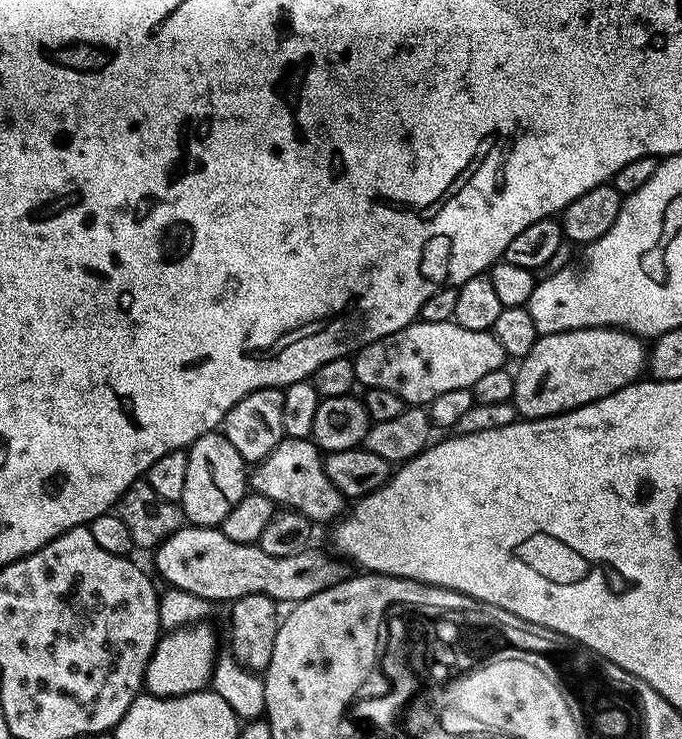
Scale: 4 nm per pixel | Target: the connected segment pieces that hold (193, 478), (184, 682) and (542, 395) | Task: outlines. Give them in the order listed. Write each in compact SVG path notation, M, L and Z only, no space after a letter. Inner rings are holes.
M219 431L207 432L198 438L187 449L187 453L186 483L178 502L184 510L184 519L197 528L220 526L246 493L246 485L250 480L246 462Z
M211 623L189 624L186 628L165 631L152 651L146 666L144 688L150 696L181 696L191 692L202 692L209 687L212 668L218 659L216 636Z
M583 328L549 336L537 335L534 350L530 350L530 354L519 361L517 368L520 369L515 369L514 372L511 401L523 419L541 420L547 416L557 416L581 408L590 402L598 402L626 386L637 383L646 368L646 344L641 337L617 328Z

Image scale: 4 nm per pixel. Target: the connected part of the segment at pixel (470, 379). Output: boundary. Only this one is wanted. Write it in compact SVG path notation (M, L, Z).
M417 319L386 338L378 338L355 353L352 365L357 385L398 394L408 406L427 406L446 390L472 389L490 370L505 367L506 357L491 331L466 330L452 320L426 322Z

